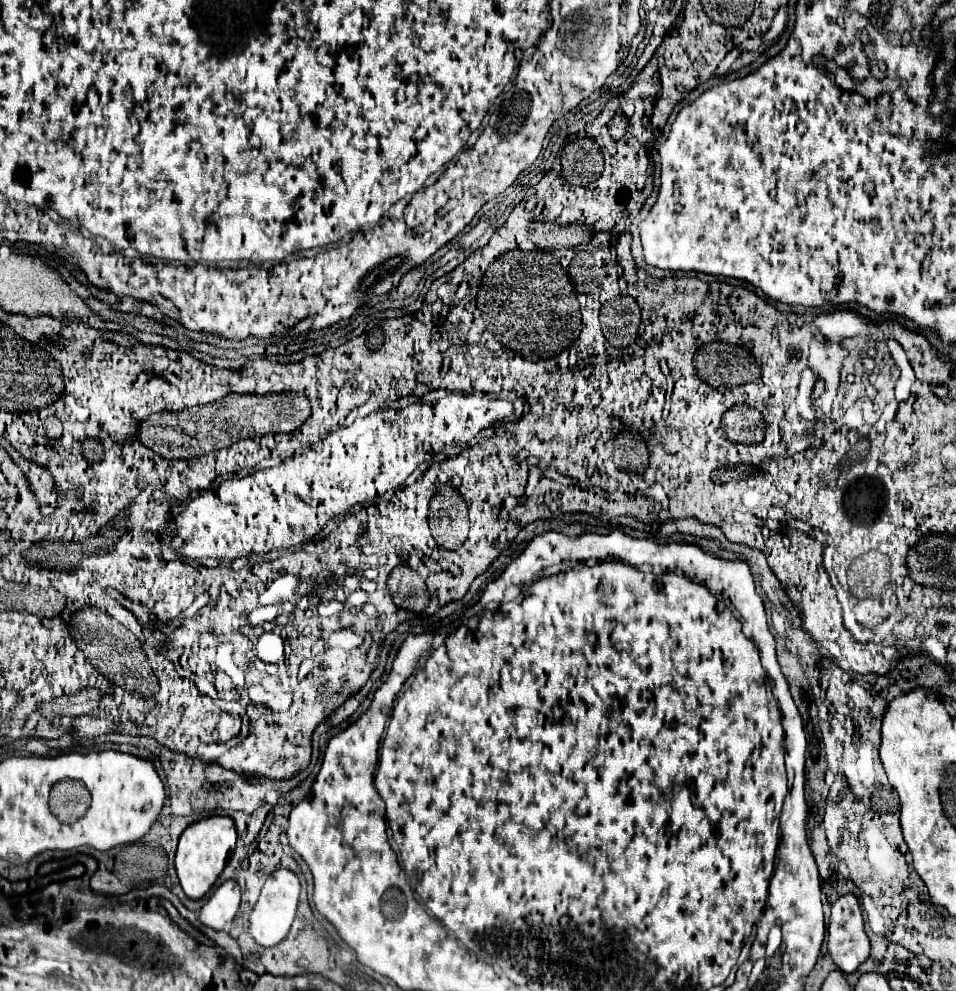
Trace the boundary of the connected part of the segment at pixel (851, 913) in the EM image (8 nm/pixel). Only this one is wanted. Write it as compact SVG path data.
M845 894L833 904L827 928L827 950L845 974L855 972L869 956L861 904L853 894Z

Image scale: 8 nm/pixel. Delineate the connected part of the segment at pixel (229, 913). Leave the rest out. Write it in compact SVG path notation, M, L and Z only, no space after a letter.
M235 880L223 882L215 894L205 902L199 912L199 920L213 930L229 930L233 918L241 906L241 888Z

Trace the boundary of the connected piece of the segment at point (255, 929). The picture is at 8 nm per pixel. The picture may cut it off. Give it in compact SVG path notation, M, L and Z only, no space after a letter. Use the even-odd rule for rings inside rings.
M277 868L273 874L269 874L269 878L261 890L261 896L259 896L255 908L249 916L251 934L261 946L275 946L287 936L287 932L295 920L295 912L297 912L297 904L299 904L299 892L301 892L299 878L291 870Z

